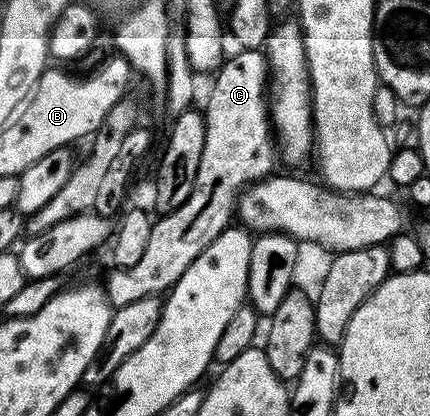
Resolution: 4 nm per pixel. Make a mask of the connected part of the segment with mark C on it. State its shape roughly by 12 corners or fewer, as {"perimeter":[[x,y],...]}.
{"perimeter":[[263,50],[229,54],[202,107],[194,189],[161,214],[113,308],[170,292],[277,170]]}

